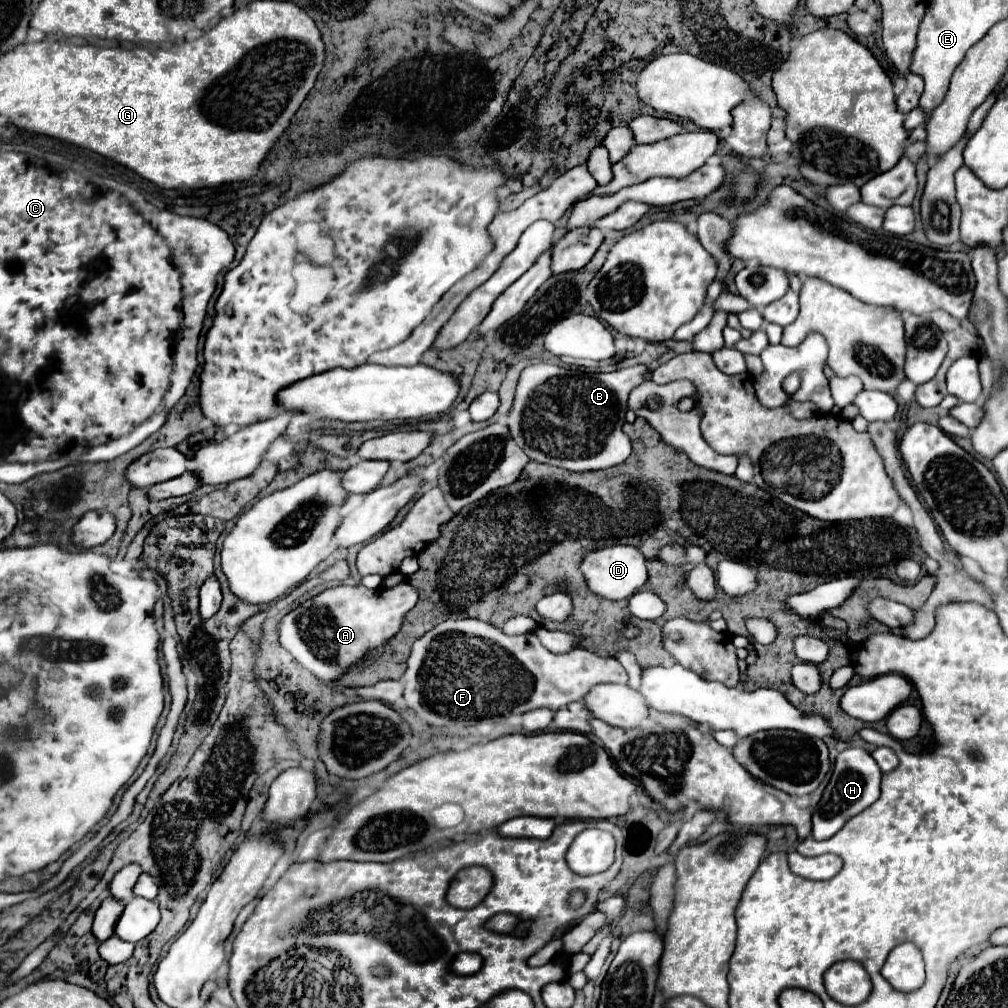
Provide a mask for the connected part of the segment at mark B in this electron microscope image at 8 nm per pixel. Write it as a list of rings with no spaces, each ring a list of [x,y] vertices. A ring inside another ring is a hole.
[[[547,362],[531,364],[521,372],[515,402],[507,416],[509,434],[535,462],[573,472],[617,466],[631,454],[631,442],[621,430],[629,392],[649,378],[651,370],[647,366],[623,368],[609,374],[587,374]]]

